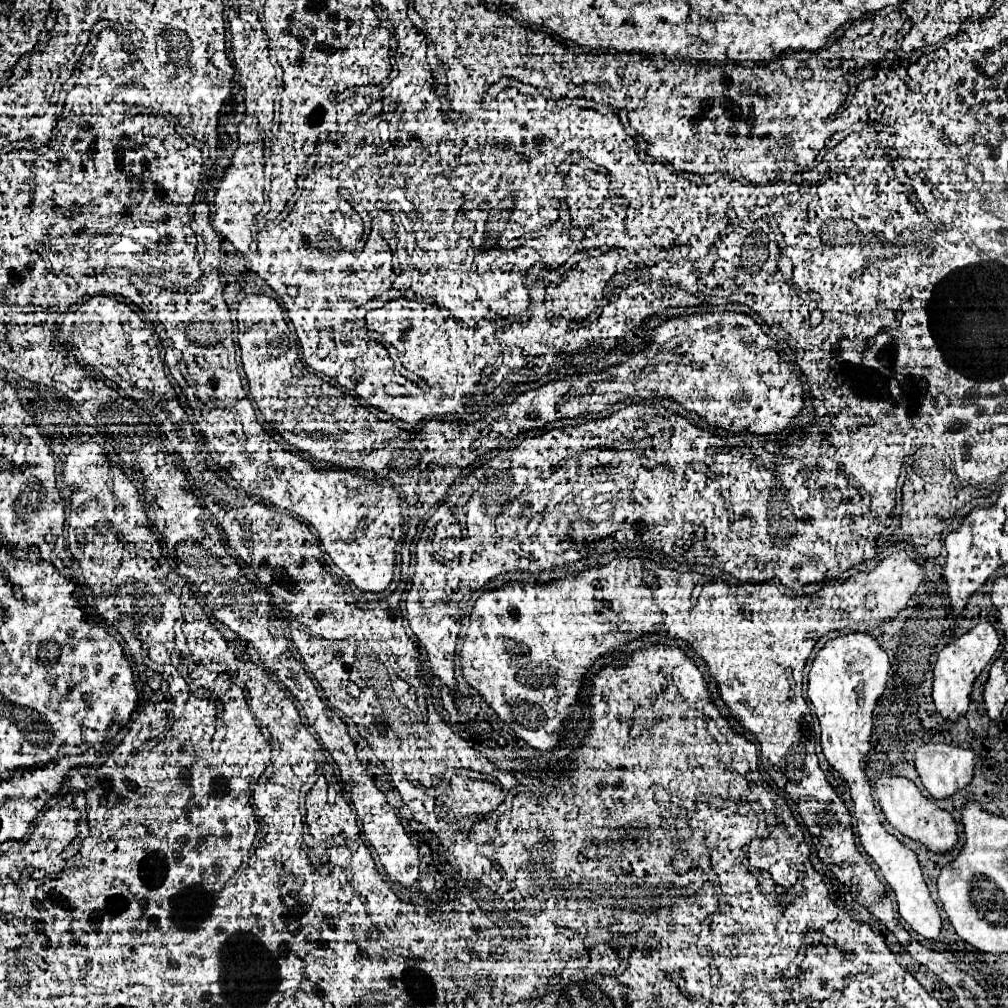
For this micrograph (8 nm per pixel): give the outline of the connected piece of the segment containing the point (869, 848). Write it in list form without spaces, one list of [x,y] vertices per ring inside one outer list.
[[[849,633],[831,639],[815,657],[809,673],[809,701],[815,707],[821,727],[821,747],[827,763],[845,779],[853,799],[853,815],[857,821],[857,835],[865,853],[879,865],[883,877],[897,895],[899,913],[909,927],[925,939],[937,939],[941,933],[941,917],[929,889],[923,881],[917,855],[905,847],[895,835],[889,835],[881,825],[871,797],[871,783],[867,775],[871,753],[871,717],[873,709],[885,691],[889,673],[889,657],[877,641],[865,633]]]

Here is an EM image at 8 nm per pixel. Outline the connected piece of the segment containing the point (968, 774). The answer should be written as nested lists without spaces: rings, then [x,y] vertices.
[[[925,743],[915,751],[917,773],[933,799],[947,799],[973,779],[975,753],[943,743]]]

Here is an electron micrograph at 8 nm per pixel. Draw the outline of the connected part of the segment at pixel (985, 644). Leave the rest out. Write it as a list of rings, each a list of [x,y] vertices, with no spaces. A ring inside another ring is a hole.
[[[989,621],[979,623],[973,631],[953,639],[941,653],[939,661],[935,665],[935,681],[933,681],[933,701],[937,713],[947,721],[957,721],[963,717],[969,709],[971,701],[971,689],[975,685],[975,679],[985,669],[985,665],[991,661],[999,647],[999,637]]]

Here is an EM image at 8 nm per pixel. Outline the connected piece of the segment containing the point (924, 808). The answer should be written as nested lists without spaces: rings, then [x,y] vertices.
[[[879,775],[875,785],[877,785],[881,811],[887,819],[887,823],[895,831],[925,845],[927,851],[931,851],[931,853],[949,853],[955,847],[955,843],[959,839],[955,819],[951,817],[951,813],[935,807],[933,801],[925,799],[913,781],[901,779],[901,777],[891,777],[891,775]]]

